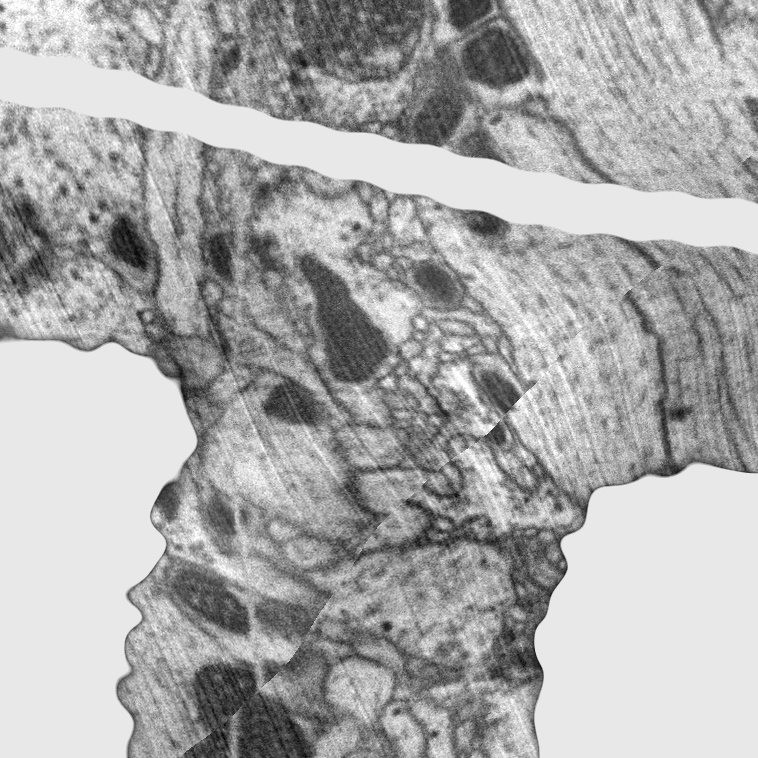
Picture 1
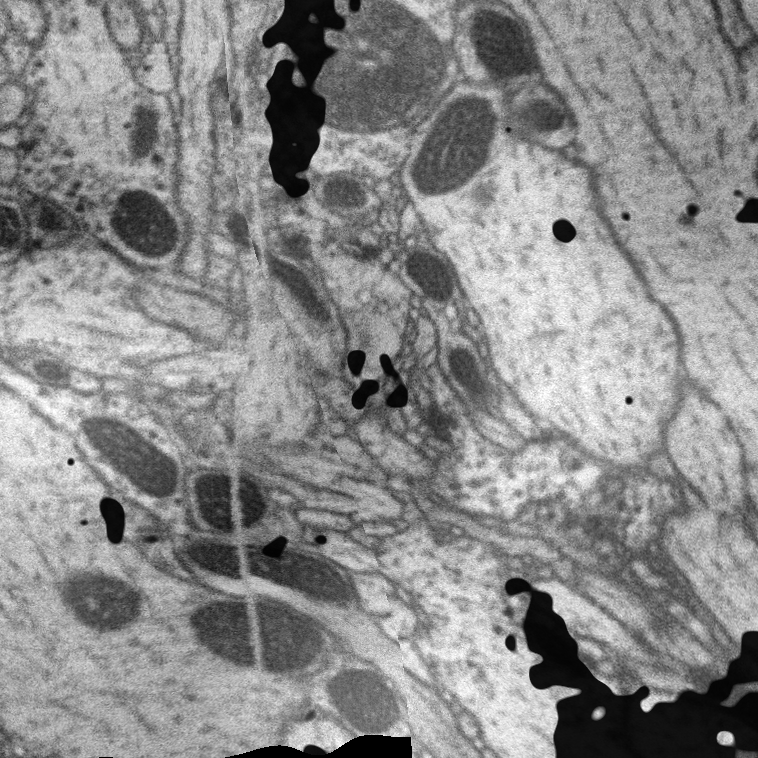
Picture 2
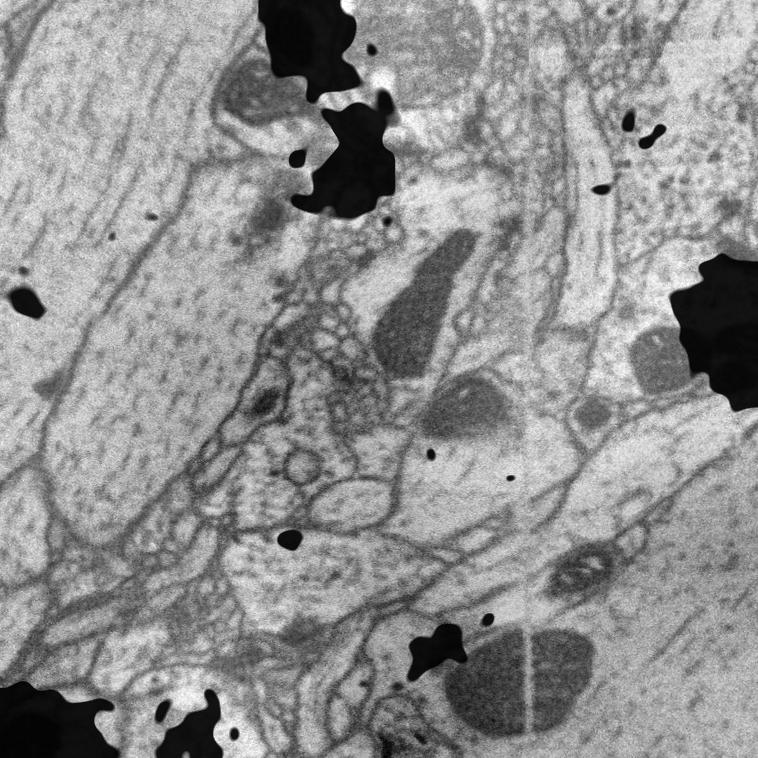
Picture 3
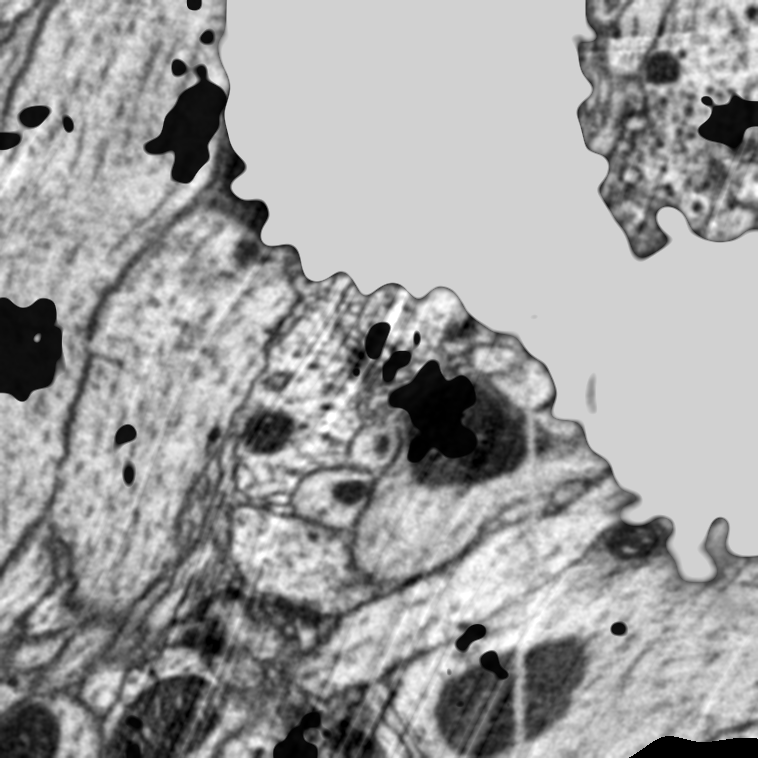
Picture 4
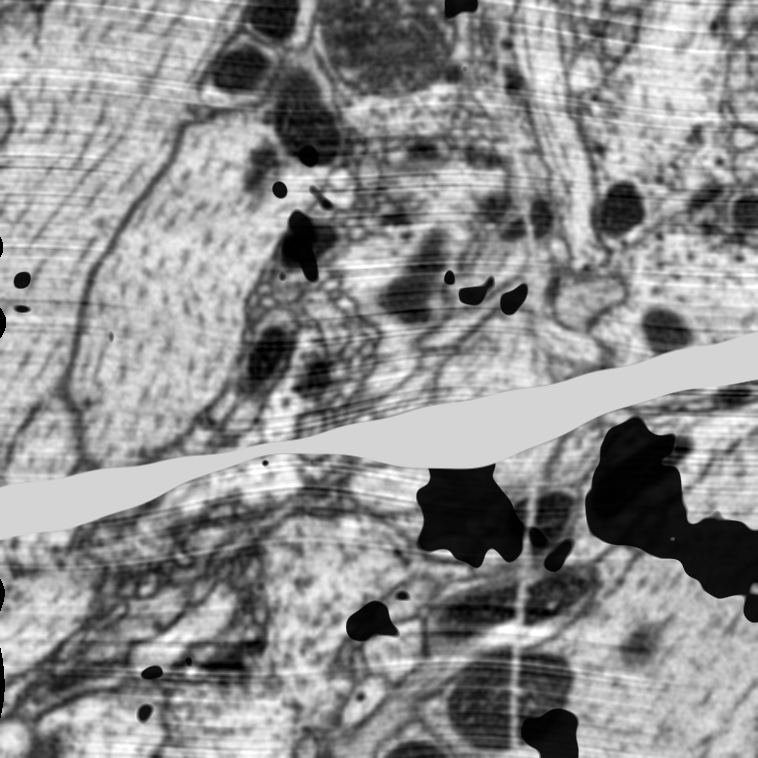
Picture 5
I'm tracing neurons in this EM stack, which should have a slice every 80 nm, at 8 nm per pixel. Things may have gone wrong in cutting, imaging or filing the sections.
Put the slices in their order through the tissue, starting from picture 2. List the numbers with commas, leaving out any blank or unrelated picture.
2, 5, 1, 3, 4

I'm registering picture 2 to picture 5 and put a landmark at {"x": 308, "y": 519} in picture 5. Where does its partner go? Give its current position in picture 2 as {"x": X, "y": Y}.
{"x": 461, "y": 539}

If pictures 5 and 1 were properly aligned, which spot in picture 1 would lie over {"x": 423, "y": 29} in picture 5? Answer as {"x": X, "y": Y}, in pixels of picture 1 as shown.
{"x": 326, "y": 16}

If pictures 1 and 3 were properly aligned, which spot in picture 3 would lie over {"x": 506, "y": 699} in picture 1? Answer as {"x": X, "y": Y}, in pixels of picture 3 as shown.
{"x": 245, "y": 682}

